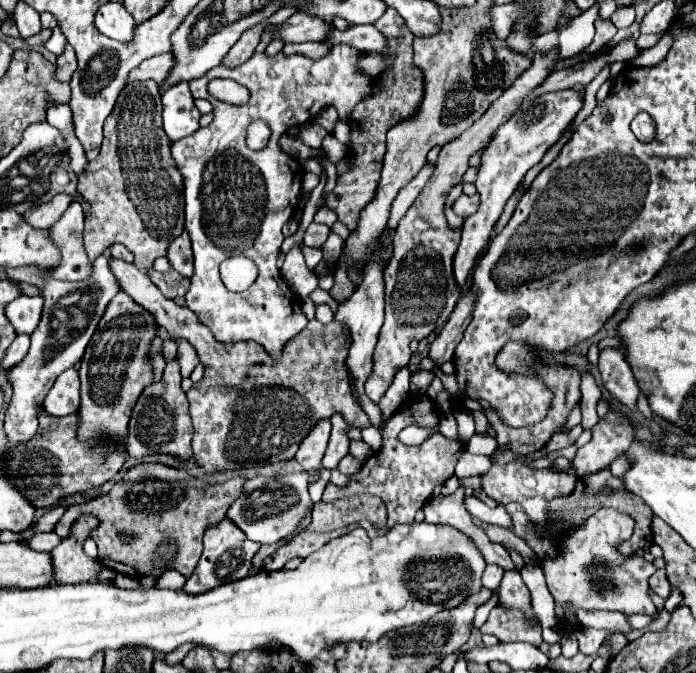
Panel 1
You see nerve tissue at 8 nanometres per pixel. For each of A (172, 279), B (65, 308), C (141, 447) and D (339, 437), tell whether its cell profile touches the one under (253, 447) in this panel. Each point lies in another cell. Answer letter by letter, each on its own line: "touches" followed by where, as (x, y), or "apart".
A: touches (158, 288)
B: touches (112, 271)
C: touches (191, 423)
D: touches (343, 415)

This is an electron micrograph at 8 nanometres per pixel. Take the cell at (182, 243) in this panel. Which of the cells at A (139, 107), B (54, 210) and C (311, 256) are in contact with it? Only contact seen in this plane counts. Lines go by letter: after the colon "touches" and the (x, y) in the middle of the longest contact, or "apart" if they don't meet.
A: touches (172, 241)
B: apart
C: apart

